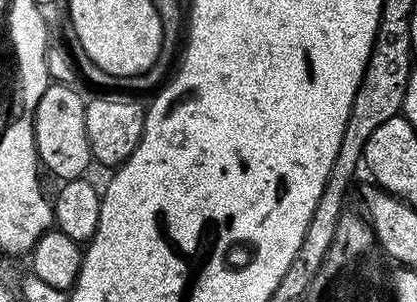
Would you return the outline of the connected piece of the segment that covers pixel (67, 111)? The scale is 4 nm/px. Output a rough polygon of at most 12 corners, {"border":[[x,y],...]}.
{"border":[[51,83],[32,114],[37,155],[60,179],[91,165],[86,98]]}

